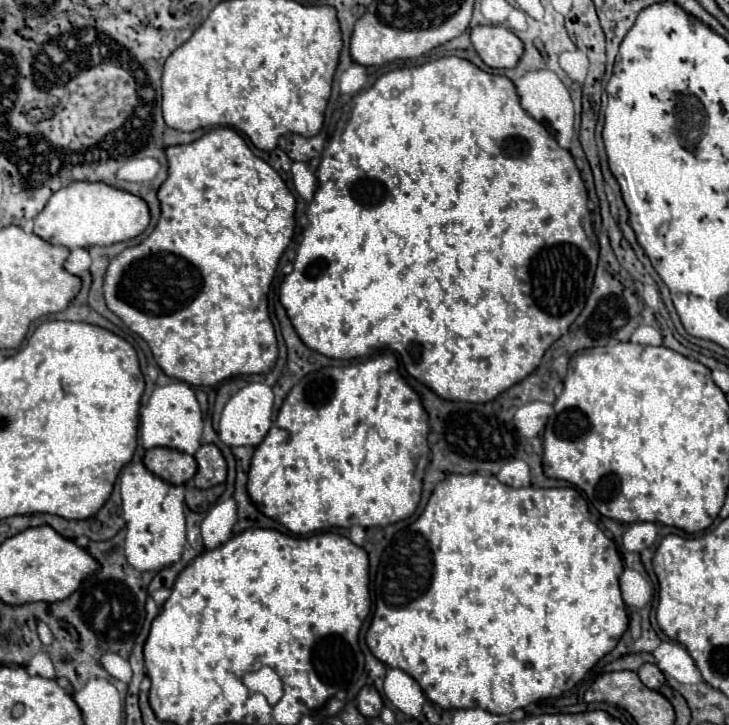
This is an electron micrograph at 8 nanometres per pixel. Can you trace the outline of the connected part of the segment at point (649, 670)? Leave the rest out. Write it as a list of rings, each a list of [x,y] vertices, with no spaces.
[[[643,664],[637,674],[639,674],[641,682],[643,682],[647,688],[651,688],[651,690],[659,690],[659,688],[663,686],[663,682],[665,682],[663,672],[661,672],[655,664]]]

